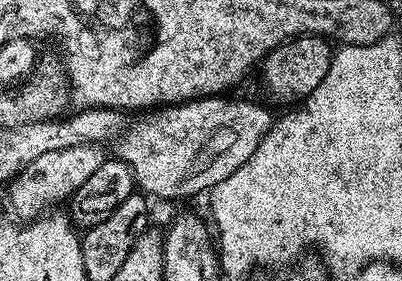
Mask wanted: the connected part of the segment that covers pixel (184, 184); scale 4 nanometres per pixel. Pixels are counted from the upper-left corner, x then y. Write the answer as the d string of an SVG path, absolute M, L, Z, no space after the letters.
M205 97L168 105L159 110L156 113L159 113L158 115L144 119L121 133L114 151L115 158L121 159L130 169L137 188L145 196L153 200L188 199L199 191L207 192L216 187L218 181L226 181L226 177L230 177L234 169L242 169L242 165L250 161L254 149L258 149L258 145L272 127L274 115L260 103L251 103L248 99L228 98L232 97Z

